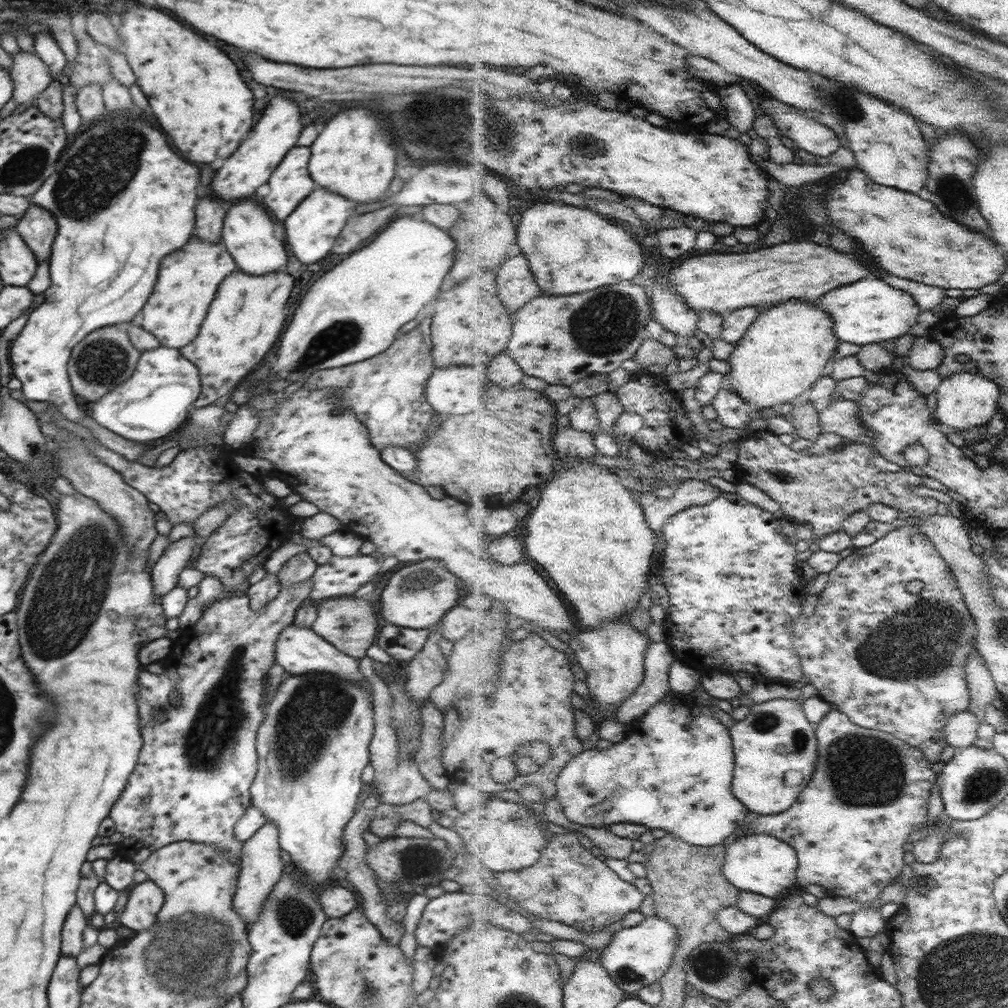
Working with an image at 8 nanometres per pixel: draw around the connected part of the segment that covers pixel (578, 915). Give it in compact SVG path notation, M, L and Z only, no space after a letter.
M577 832L555 834L545 847L540 862L534 866L491 877L497 878L502 888L514 888L495 892L501 898L513 898L523 908L542 919L560 921L588 933L594 928L606 928L614 922L624 920L630 912L639 911L647 898L636 884L622 880L618 872L614 872L606 864L605 856L592 854L592 849L580 842Z

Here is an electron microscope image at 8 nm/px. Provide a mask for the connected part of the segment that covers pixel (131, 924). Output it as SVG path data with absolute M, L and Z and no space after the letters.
M152 880L135 885L119 916L120 924L136 933L149 929L156 924L156 913L162 908L164 901L164 892Z

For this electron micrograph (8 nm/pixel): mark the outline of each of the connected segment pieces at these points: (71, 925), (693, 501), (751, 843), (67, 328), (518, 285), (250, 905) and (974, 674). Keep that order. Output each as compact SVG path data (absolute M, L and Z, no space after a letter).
M78 905L68 913L61 930L61 954L76 958L83 950L83 930L89 918Z
M684 479L677 482L677 487L676 496L674 494L672 500L664 504L664 518L672 518L690 507L710 504L723 493L720 488L714 487L708 481L697 479Z
M773 834L746 836L735 842L728 851L724 870L727 877L742 892L754 892L774 899L784 899L799 884L799 858L794 846Z
M107 112L80 132L62 150L55 171L32 198L32 203L52 212L58 223L49 258L50 287L43 293L44 302L30 314L22 332L9 347L11 372L22 383L24 398L54 404L59 413L73 423L80 423L88 416L77 406L67 373L72 350L99 328L114 324L124 326L138 320L138 312L156 284L160 260L181 249L194 232L196 188L200 184L198 168L182 160L170 148L162 132L142 118L126 116L125 112Z
M515 253L503 262L503 266L497 271L500 298L511 313L520 312L520 308L528 306L534 298L542 296L542 288L526 255Z
M266 822L258 832L254 833L248 840L243 842L241 850L241 869L237 881L233 907L235 911L245 920L248 929L257 921L261 908L272 888L281 880L284 870L284 861L280 857L281 846L279 845L279 832L274 824Z
M978 649L972 651L967 664L968 688L971 689L970 712L977 716L979 723L984 721L985 708L992 704L997 693L995 680L985 665L982 655Z

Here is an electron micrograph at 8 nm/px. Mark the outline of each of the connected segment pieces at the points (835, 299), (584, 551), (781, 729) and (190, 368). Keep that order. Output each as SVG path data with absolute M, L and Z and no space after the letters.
M860 280L856 284L832 290L817 302L830 312L836 321L836 336L843 342L864 346L885 340L900 339L914 332L918 316L922 313L916 298L910 292L890 286L886 280Z
M594 461L566 463L540 492L541 500L528 520L524 542L528 556L542 565L558 584L566 598L573 603L578 624L584 630L599 629L616 619L626 619L640 606L649 588L652 558L658 550L658 536L650 528L643 504L635 497L629 482Z
M778 698L764 703L753 704L749 715L732 727L731 733L735 742L737 766L733 789L744 804L752 808L753 816L776 815L790 810L800 794L810 786L816 774L816 764L820 759L820 739L817 728L804 712L802 699Z
M160 346L140 355L132 376L101 397L90 418L126 440L145 443L168 436L184 423L202 390L198 367L178 349Z

